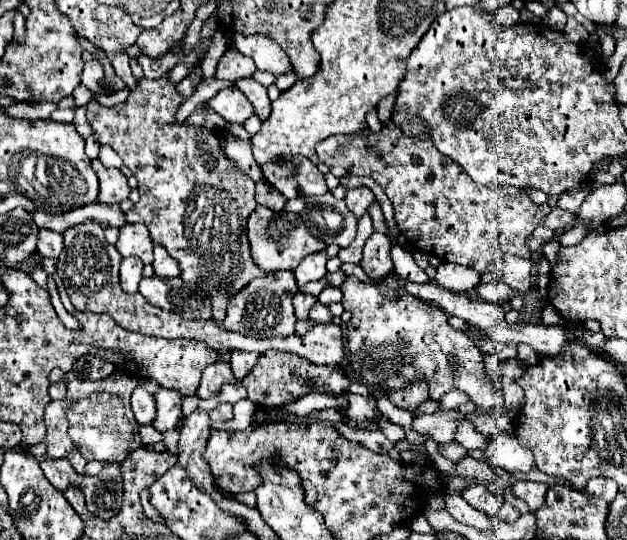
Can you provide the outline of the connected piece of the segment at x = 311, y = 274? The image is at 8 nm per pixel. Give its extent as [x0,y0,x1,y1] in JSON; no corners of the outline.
[294,251,326,285]

